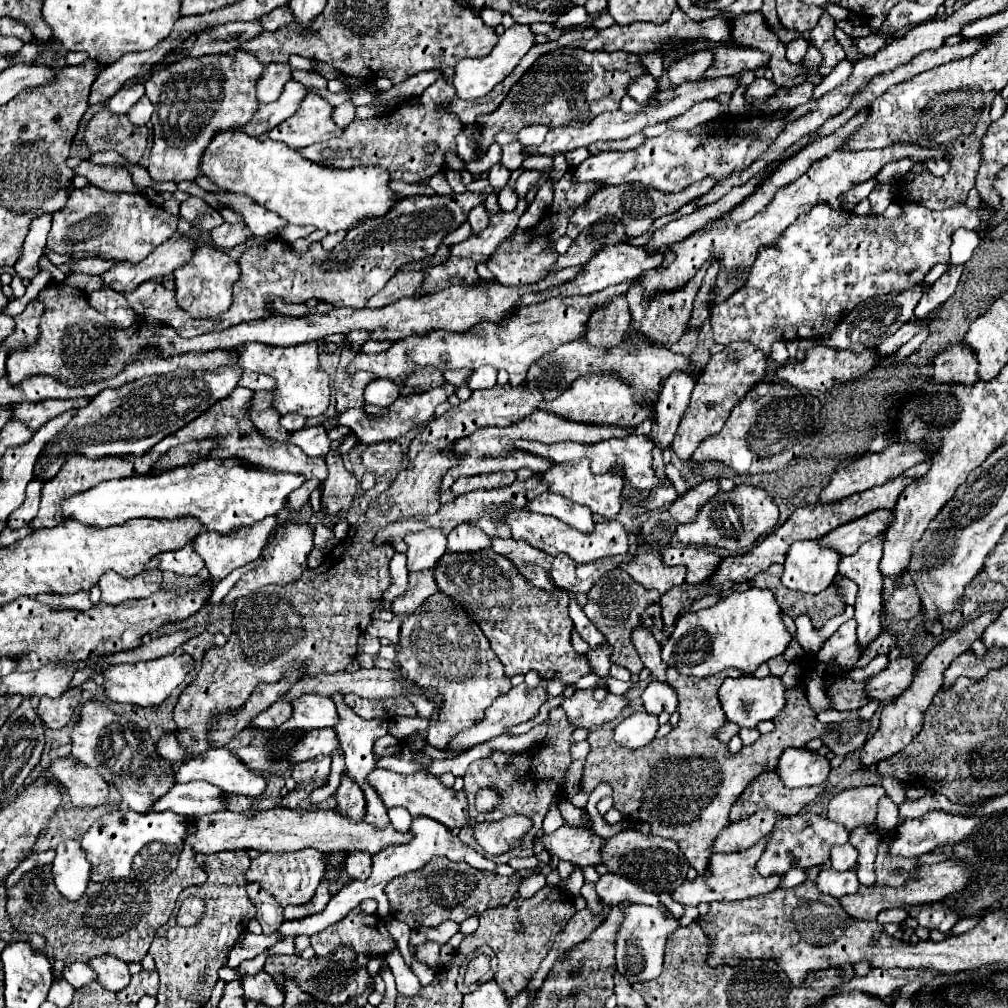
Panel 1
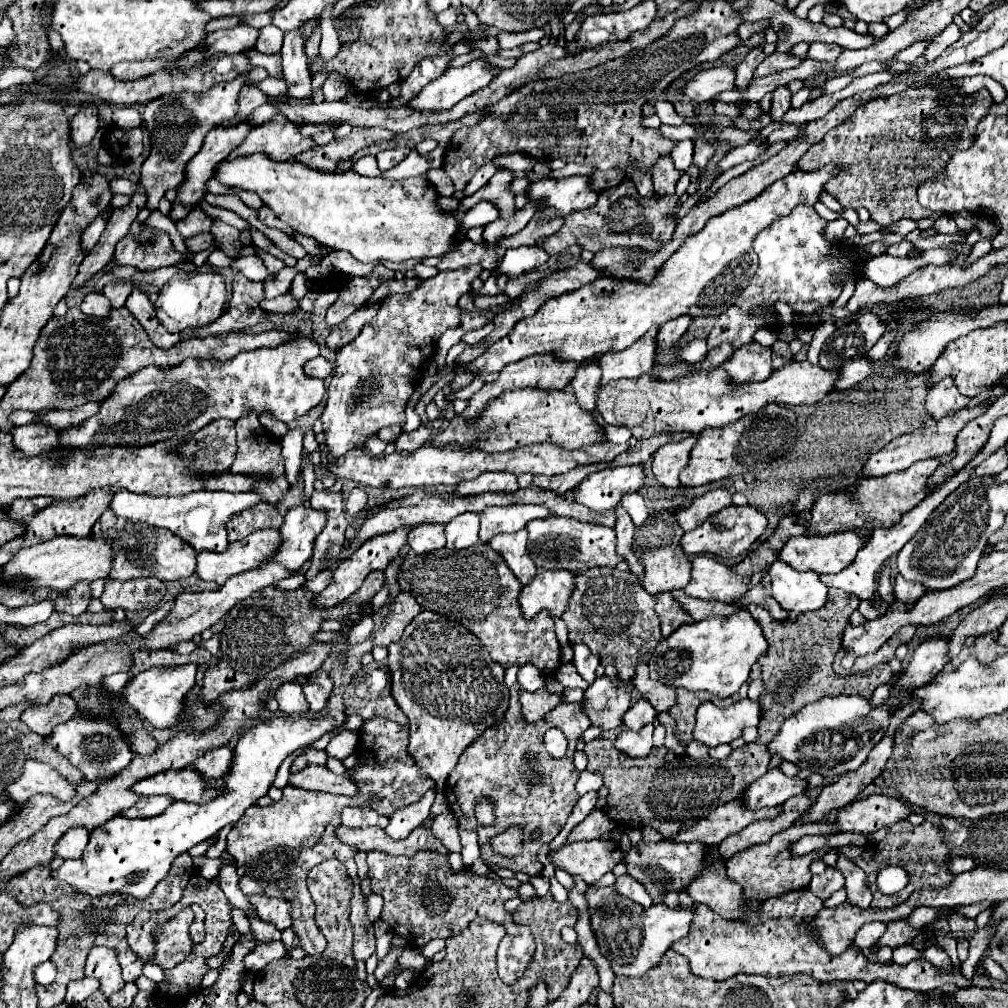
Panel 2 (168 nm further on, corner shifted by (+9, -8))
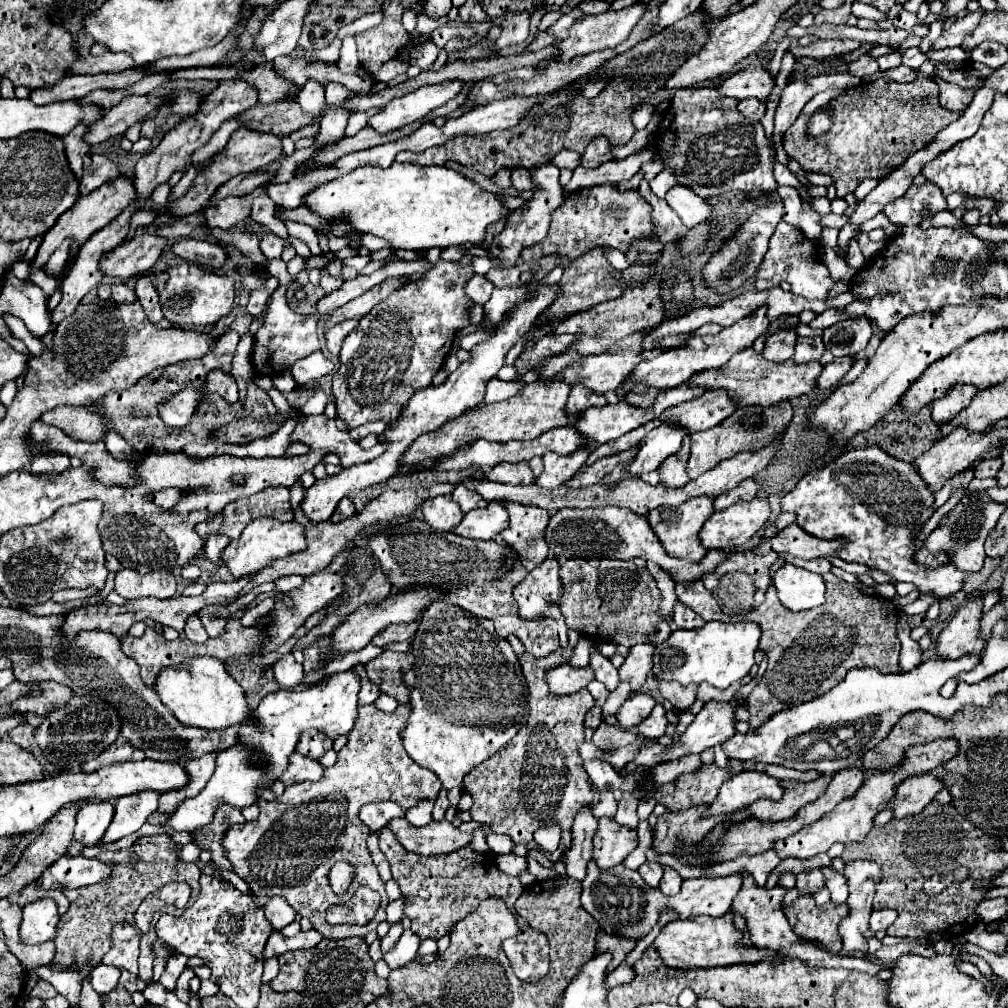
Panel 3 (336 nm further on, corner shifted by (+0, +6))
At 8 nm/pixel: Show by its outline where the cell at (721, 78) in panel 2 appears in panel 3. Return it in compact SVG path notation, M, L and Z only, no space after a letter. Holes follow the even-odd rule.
M748 66L746 70L724 78L722 84L716 90L722 92L724 96L732 96L732 98L738 98L738 100L754 96L760 102L768 104L774 84L776 82L774 82L774 78L770 76L770 72L766 68Z

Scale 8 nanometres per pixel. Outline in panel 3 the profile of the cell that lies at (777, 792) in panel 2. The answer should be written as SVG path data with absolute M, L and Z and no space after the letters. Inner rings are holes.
M742 772L726 780L716 796L716 800L706 808L704 818L716 814L730 814L734 810L746 808L760 798L780 800L782 788L776 778L766 776L764 772Z

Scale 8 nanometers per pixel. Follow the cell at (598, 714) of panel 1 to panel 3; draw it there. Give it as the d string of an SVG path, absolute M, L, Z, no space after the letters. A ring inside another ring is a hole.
M650 642L644 644L636 644L634 648L630 648L630 654L626 656L626 662L622 664L620 672L620 680L630 682L632 690L640 690L642 684L646 682L650 670L652 670L652 654L654 654L656 646Z

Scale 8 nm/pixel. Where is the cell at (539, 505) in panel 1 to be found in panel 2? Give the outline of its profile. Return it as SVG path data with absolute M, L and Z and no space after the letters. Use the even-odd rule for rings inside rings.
M539 504L489 508L479 514L479 518L481 518L479 534L481 534L483 542L489 542L489 538L499 532L517 532L527 522L531 522L535 518L549 518L549 516L553 516L553 512L549 512L549 508L539 506Z

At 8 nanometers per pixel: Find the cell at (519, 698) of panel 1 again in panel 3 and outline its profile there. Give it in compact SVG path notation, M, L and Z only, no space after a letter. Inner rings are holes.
M564 664L560 668L554 668L546 674L550 692L560 696L560 694L572 694L588 686L588 682L594 680L594 670L590 666L586 668L574 668L570 664Z

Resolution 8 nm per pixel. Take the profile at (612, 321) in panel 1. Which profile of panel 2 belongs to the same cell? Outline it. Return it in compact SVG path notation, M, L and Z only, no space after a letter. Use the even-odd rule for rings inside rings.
M585 358L585 366L577 368L577 374L571 382L571 388L577 396L577 402L583 410L595 408L595 392L601 384L601 366L597 358Z

